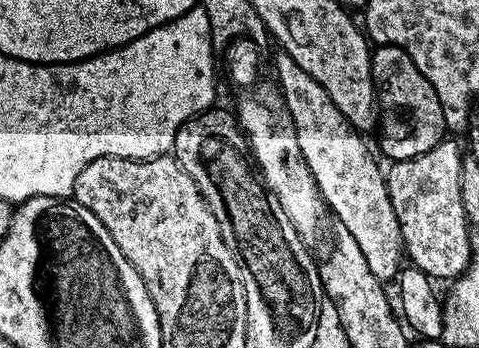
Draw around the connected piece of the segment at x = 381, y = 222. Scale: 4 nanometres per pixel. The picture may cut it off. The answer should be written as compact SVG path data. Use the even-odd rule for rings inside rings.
M279 51L276 54L278 92L295 124L297 147L301 147L301 155L317 183L319 196L323 198L324 206L335 212L334 220L353 235L357 247L361 247L361 255L365 255L365 263L369 263L369 271L373 271L379 281L390 282L390 277L394 278L400 272L399 260L402 262L405 254L401 227L387 194L384 170L379 170L378 163L371 158L366 143L359 138L362 136L351 128L345 115L337 111L337 103L329 99L325 87L321 87L309 71L297 67L287 53Z

